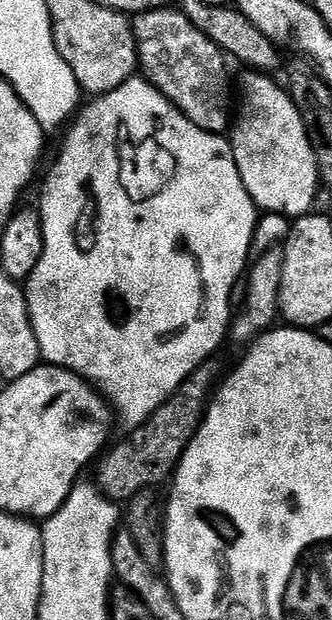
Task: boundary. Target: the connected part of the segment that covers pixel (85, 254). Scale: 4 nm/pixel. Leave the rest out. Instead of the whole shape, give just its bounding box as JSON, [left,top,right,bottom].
[24,77,260,432]

